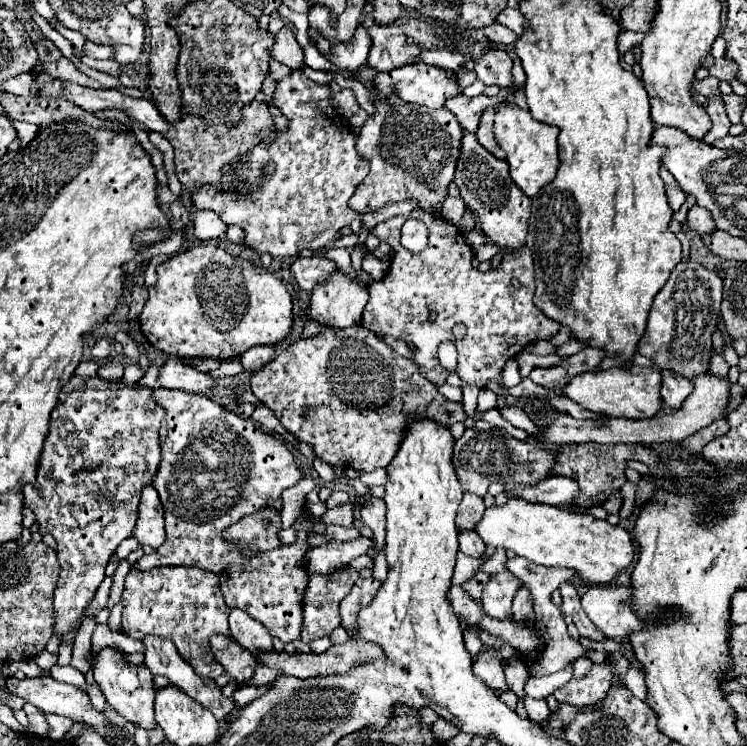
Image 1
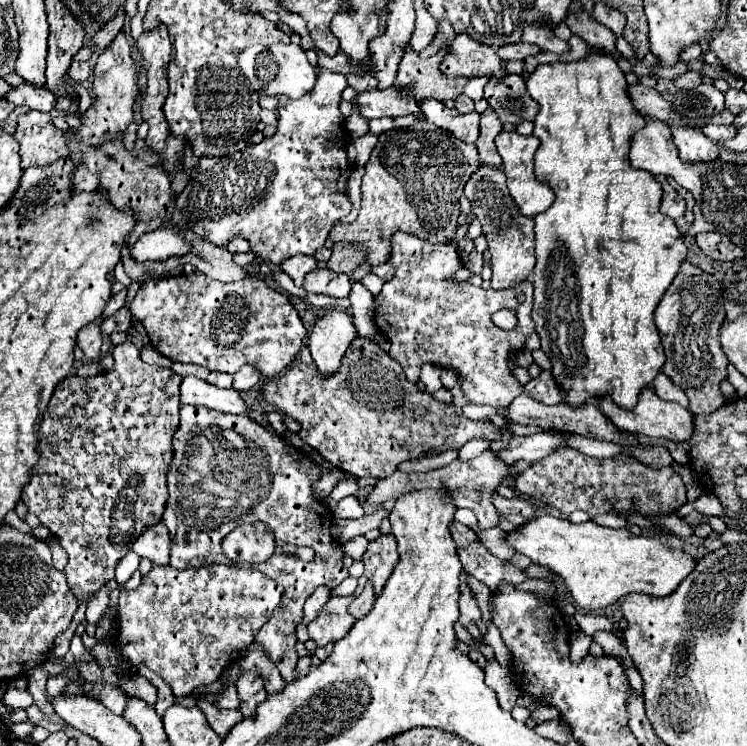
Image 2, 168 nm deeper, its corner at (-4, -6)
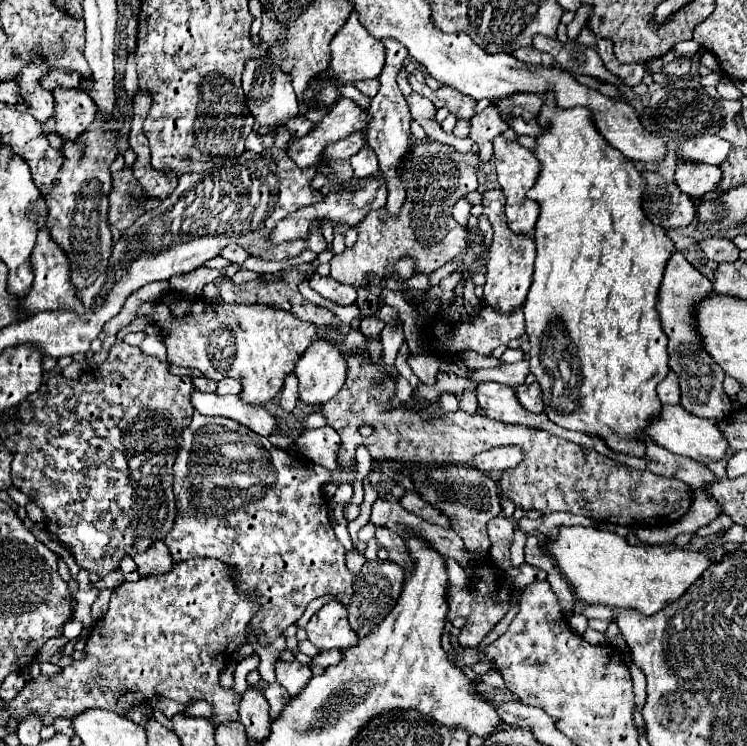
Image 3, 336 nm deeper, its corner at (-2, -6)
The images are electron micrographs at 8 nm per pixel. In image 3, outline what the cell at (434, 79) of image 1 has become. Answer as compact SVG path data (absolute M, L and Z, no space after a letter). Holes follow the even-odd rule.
M338 99L322 121L312 125L312 131L304 137L292 139L288 145L288 157L298 167L314 167L320 163L322 151L328 143L344 139L354 131L364 131L368 125L368 111L360 109L350 99Z

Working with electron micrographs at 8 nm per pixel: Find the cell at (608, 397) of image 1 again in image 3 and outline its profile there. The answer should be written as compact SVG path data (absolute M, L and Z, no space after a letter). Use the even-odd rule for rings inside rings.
M664 405L660 419L650 423L646 433L656 445L660 445L676 455L684 455L684 457L690 457L694 461L700 461L704 465L710 461L722 459L728 451L728 443L726 443L724 433L718 427L718 421L696 417L696 415L688 413L682 405Z

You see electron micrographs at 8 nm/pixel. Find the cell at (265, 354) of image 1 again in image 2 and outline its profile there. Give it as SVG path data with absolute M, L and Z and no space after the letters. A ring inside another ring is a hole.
M246 365L246 367L242 367L242 369L234 375L234 389L236 389L236 391L250 391L258 381L260 381L258 369Z

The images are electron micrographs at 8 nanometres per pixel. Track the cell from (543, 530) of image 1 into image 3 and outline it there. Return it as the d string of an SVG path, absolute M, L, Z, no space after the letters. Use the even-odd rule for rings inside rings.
M560 527L558 539L546 539L546 547L552 551L562 575L574 587L574 593L580 601L588 605L600 603L618 609L638 609L642 615L654 615L662 611L664 605L676 601L714 563L704 551L678 549L672 545L630 545L624 537L594 527Z

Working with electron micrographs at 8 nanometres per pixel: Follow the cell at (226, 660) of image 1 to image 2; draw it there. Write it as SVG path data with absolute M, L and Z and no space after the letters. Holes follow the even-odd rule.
M242 673L236 681L236 689L238 689L238 695L240 695L240 701L242 701L242 707L240 707L240 713L244 717L252 717L254 715L254 707L258 703L262 703L266 699L266 689L264 689L264 683L262 683L262 677L258 673Z

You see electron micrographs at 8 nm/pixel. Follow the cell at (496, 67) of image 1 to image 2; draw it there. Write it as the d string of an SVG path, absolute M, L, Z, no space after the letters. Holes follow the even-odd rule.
M506 73L502 83L494 83L494 79L490 79L484 89L484 99L498 113L502 123L508 121L516 125L524 119L532 121L538 113L538 103L528 95L524 79L516 73Z

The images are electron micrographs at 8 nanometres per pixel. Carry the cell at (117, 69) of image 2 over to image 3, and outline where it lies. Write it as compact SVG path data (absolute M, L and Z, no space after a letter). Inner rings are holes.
M96 117L92 127L80 135L76 141L64 143L64 167L54 181L54 189L44 195L50 209L48 231L50 237L60 245L70 261L70 281L76 289L90 287L108 265L112 251L112 233L108 227L108 193L112 189L110 165L116 159L116 137L118 133L108 133L120 127L120 119L104 121Z

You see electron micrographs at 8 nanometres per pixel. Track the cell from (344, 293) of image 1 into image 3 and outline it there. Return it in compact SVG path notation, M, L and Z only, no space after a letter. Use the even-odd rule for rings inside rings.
M316 341L312 343L312 347L306 349L304 357L296 363L294 375L298 377L298 393L302 403L328 403L344 385L344 355L336 345Z

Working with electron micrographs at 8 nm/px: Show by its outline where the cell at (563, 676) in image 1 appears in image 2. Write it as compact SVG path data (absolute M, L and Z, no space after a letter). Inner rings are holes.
M578 631L578 637L576 637L576 639L572 641L572 645L570 645L570 661L572 661L574 665L578 665L578 663L588 655L590 645L592 645L592 637L588 637L588 635L584 635L582 631Z

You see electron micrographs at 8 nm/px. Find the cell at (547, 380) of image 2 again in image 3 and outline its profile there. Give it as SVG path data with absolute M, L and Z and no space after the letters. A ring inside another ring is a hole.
M534 381L532 385L520 385L516 389L518 401L522 403L524 409L528 409L530 413L542 413L544 411L544 403L542 403L542 395L540 395L540 385Z

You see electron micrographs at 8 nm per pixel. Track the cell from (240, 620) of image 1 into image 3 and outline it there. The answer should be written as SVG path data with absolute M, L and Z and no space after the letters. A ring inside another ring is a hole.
M278 682L272 683L272 685L268 685L268 689L264 689L264 697L270 703L270 719L276 719L276 715L280 715L280 711L284 711L288 701L292 699L288 695L288 691L284 691L284 687L280 687Z

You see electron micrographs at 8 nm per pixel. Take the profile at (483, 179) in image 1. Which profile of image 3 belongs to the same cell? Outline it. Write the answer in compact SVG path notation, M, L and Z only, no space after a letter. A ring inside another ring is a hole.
M500 189L486 191L482 199L484 215L492 223L494 239L490 245L490 259L488 259L488 273L486 273L486 285L484 285L484 301L506 315L512 315L516 307L522 307L528 295L528 289L532 285L532 273L534 273L534 257L536 257L536 245L530 235L514 235L508 231L506 215L504 215L504 193Z

